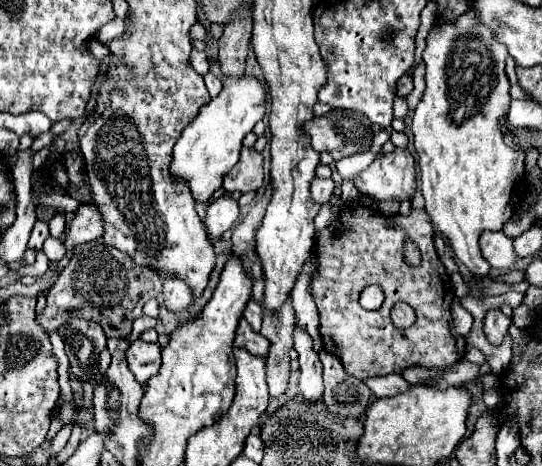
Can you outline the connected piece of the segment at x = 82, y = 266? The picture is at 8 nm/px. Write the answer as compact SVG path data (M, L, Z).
M99 240L77 246L69 264L63 268L59 280L53 284L47 296L47 308L37 314L39 324L51 332L73 318L85 318L97 322L107 338L127 338L133 318L141 316L141 308L149 298L161 292L163 278L135 264L127 254L115 248L103 246Z

